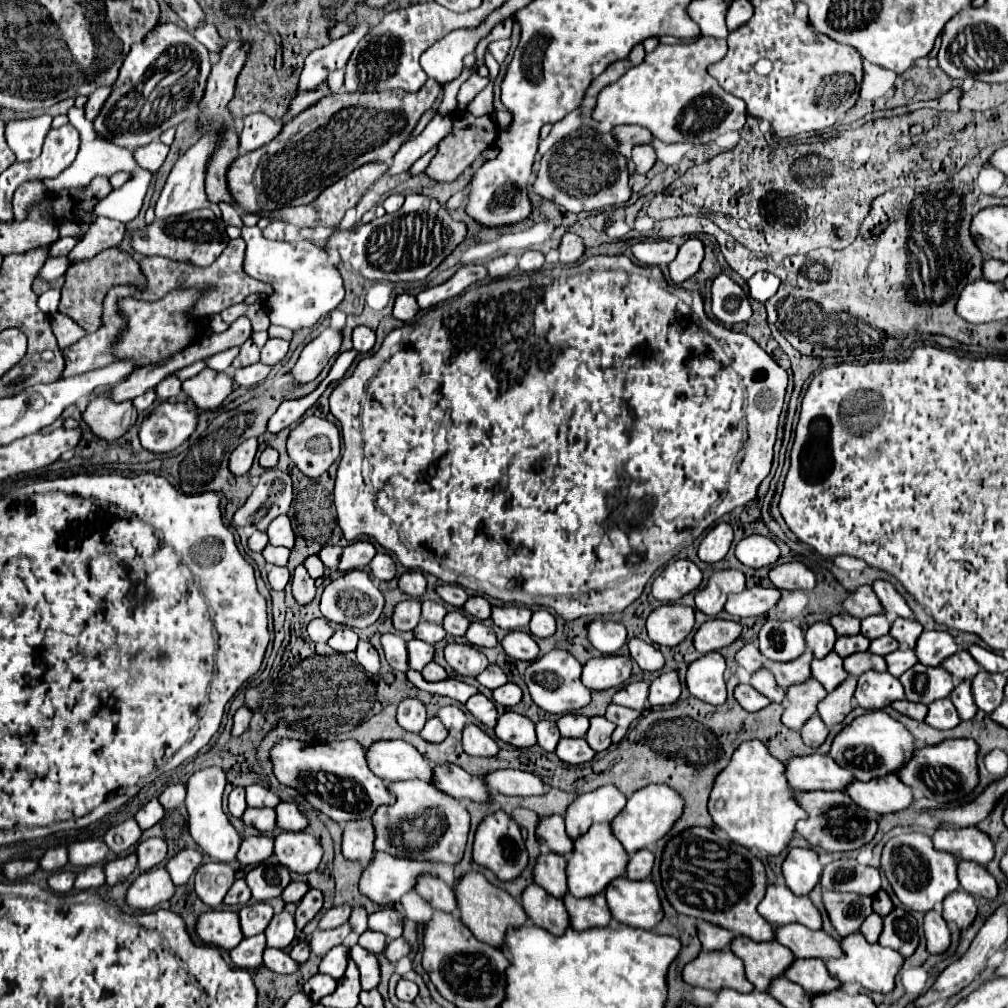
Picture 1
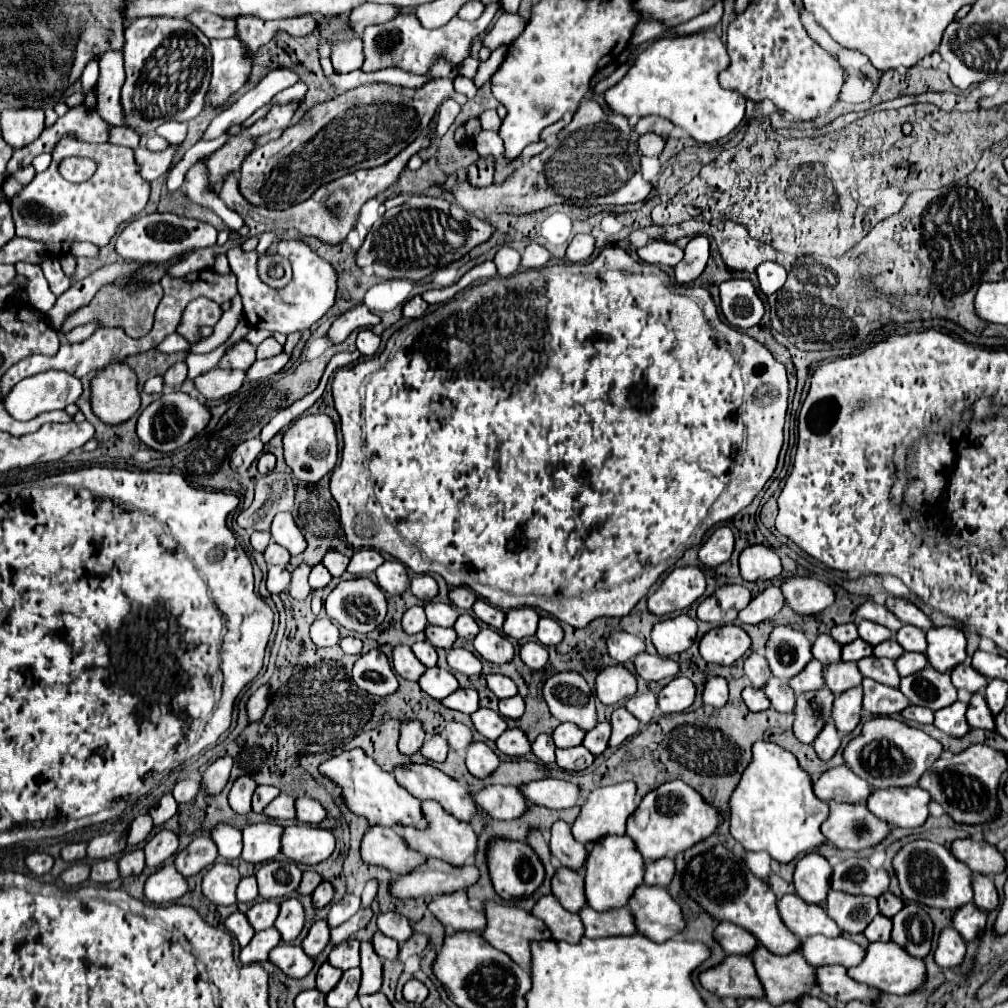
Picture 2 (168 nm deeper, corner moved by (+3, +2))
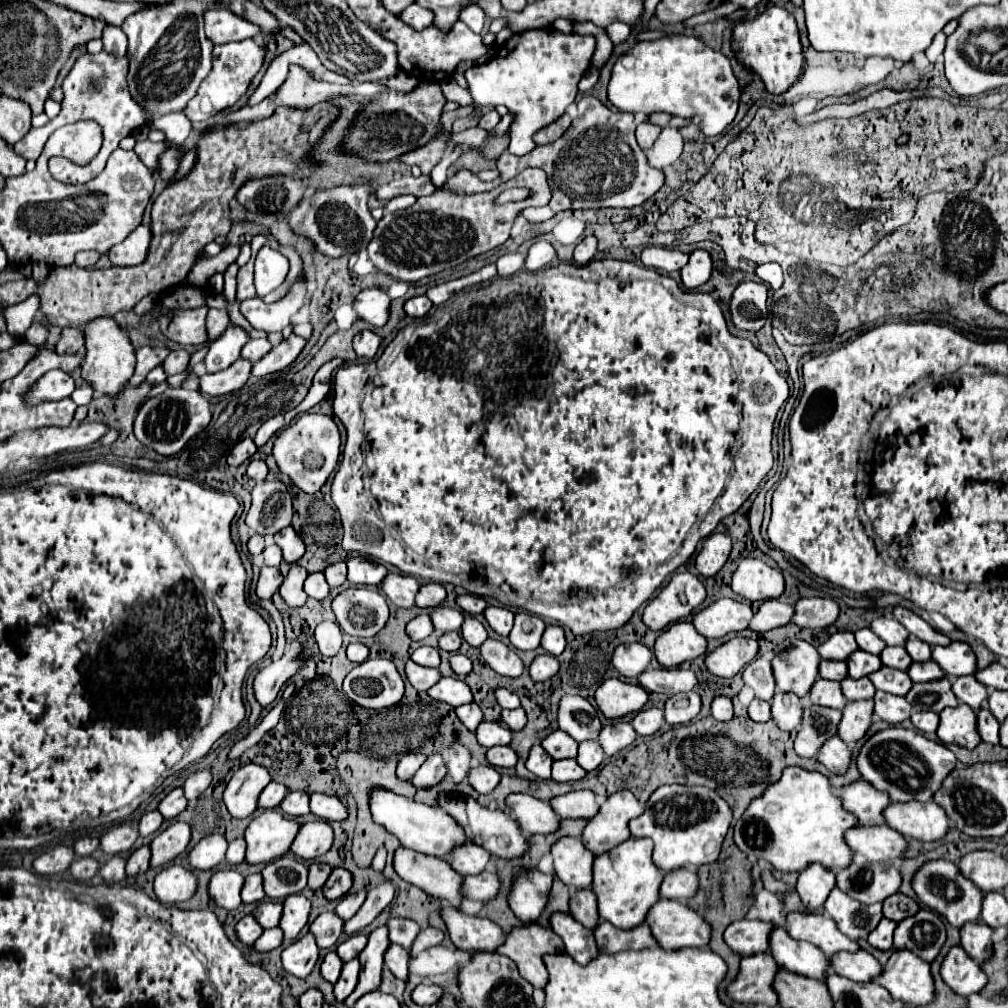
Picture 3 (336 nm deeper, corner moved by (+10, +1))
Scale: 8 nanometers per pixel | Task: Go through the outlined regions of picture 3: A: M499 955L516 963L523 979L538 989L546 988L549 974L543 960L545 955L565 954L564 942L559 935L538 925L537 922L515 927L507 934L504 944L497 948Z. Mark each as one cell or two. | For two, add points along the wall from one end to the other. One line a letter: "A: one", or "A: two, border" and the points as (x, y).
A: one

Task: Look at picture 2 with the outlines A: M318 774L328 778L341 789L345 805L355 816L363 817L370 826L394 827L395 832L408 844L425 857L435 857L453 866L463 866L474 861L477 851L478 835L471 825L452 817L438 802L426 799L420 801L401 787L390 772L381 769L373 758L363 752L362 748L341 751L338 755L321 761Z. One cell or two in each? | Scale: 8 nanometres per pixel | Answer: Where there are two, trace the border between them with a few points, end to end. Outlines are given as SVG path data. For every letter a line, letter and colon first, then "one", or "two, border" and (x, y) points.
A: two, border (420, 801), (419, 807), (425, 824), (421, 827), (397, 824), (394, 827)

